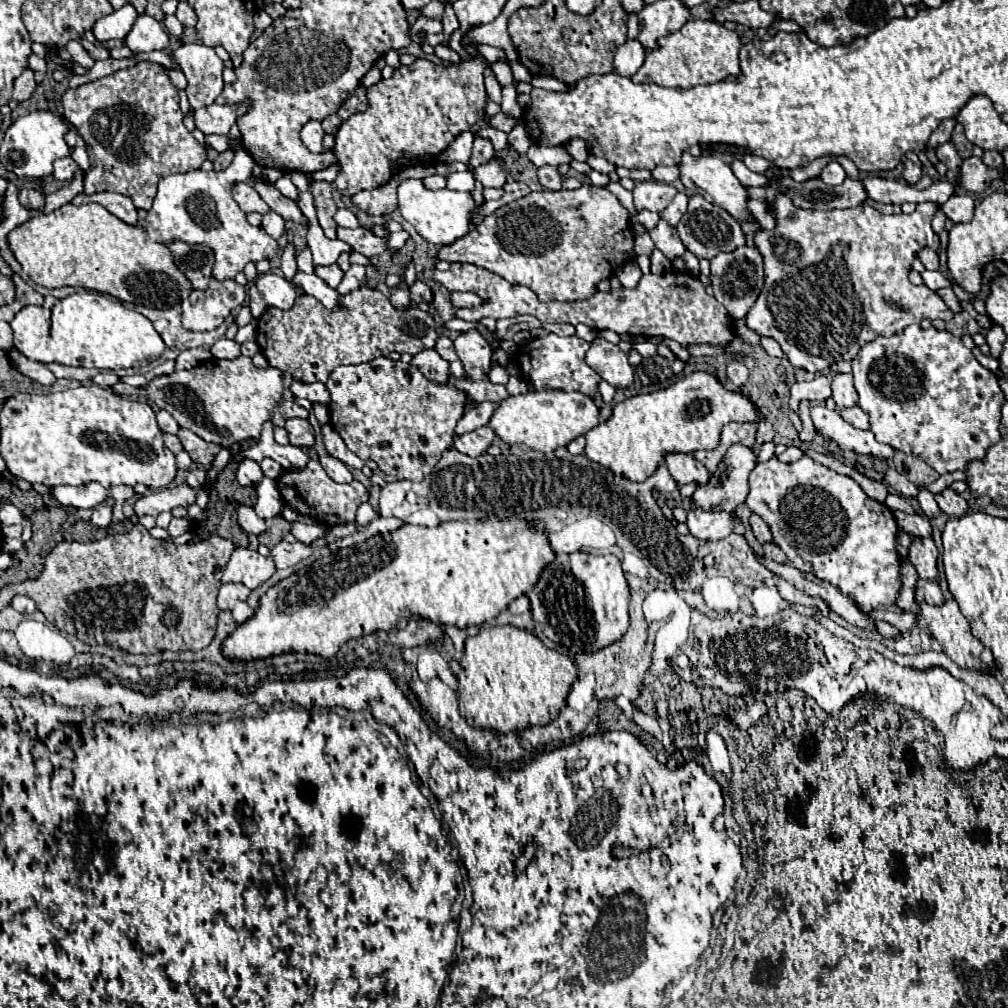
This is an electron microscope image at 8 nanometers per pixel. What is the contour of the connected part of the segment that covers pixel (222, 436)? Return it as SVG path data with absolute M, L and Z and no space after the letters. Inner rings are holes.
M248 356L234 360L208 360L190 370L176 370L170 376L154 376L146 386L134 388L136 398L146 398L160 410L168 410L174 420L204 438L206 442L230 448L246 438L260 438L262 424L272 418L276 404L282 400L284 386L292 384L292 374L278 368L260 370Z

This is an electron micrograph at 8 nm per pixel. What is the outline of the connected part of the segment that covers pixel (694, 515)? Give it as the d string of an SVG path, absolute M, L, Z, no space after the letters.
M692 508L686 518L686 526L694 538L700 540L722 540L734 530L734 518L730 512L704 512Z

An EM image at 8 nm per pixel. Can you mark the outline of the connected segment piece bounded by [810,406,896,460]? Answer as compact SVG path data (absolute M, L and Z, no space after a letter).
M812 406L810 416L816 430L836 442L842 450L852 450L856 454L880 460L890 460L896 452L892 446L878 442L872 430L856 430L854 426L844 422L844 418L840 418L840 412L836 410L828 410L826 406Z

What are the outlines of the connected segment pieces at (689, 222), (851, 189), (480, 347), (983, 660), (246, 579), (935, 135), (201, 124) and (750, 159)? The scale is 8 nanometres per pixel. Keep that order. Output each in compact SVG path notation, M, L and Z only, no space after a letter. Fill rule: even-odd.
M692 194L690 196L690 200L688 200L688 212L678 222L676 230L678 230L680 240L684 242L686 250L690 250L692 254L696 254L696 258L712 260L720 252L732 252L738 246L746 244L740 224L736 224L736 220L726 210L720 210L718 206L712 206L710 202L706 202L704 198L700 198L700 194Z
M784 178L782 182L768 186L766 190L770 190L772 202L776 194L784 192L794 206L804 210L854 208L866 200L862 180L850 180L850 178L846 178L840 186L828 186L820 178L812 178L802 184L794 182L792 178Z
M480 330L462 332L454 340L454 348L458 350L460 362L466 368L468 380L482 380L484 374L488 372L490 360L492 360L492 346L482 336L482 332Z
M946 600L942 606L930 606L926 602L920 602L920 614L922 618L926 620L932 636L938 640L938 644L942 646L942 650L960 666L960 668L966 668L966 670L980 670L982 674L988 674L992 672L994 668L992 666L992 658L988 656L984 644L972 636L970 632L970 624L968 620L962 616L960 608L958 608L958 602L956 600Z
M236 548L224 568L222 584L240 582L240 584L248 586L250 590L254 590L262 582L266 582L274 574L274 570L276 570L276 566L274 566L272 558L252 552L250 548Z
M950 118L950 120L944 120L934 132L932 132L932 136L930 136L930 140L928 140L928 150L934 150L936 146L940 146L940 144L944 144L944 142L948 142L950 140L950 136L952 136L952 128L954 128L954 124L956 124L956 120L954 118Z
M220 104L204 106L204 108L200 108L200 110L194 112L196 128L198 128L200 132L204 132L204 134L224 134L224 136L228 136L232 124L238 120L238 116L240 116L242 110L244 110L242 106L244 106L244 104L240 104L240 106L220 106Z
M746 154L742 162L744 162L750 170L754 170L754 172L764 172L766 168L774 166L772 162L768 162L768 160L764 160L764 158L758 158L758 156L754 156L754 154Z

